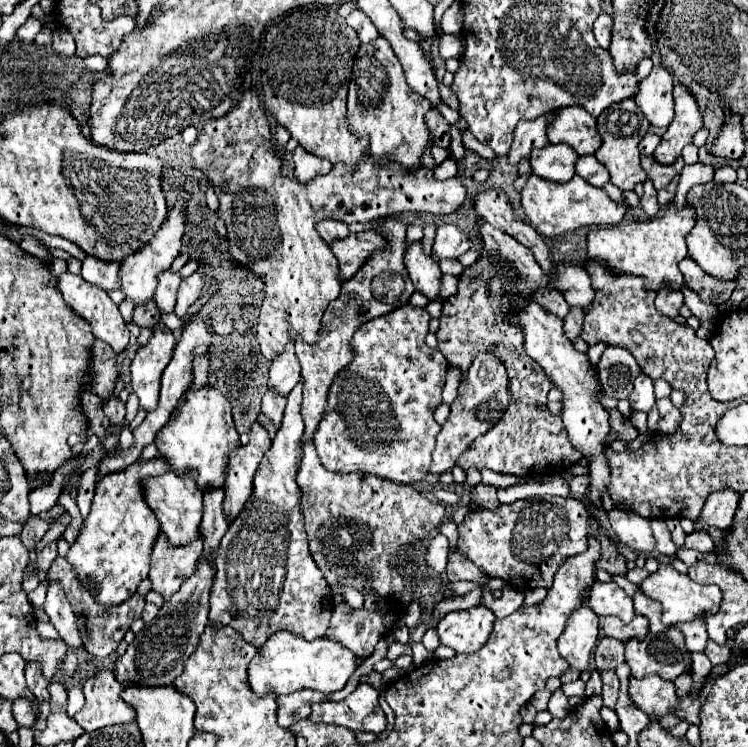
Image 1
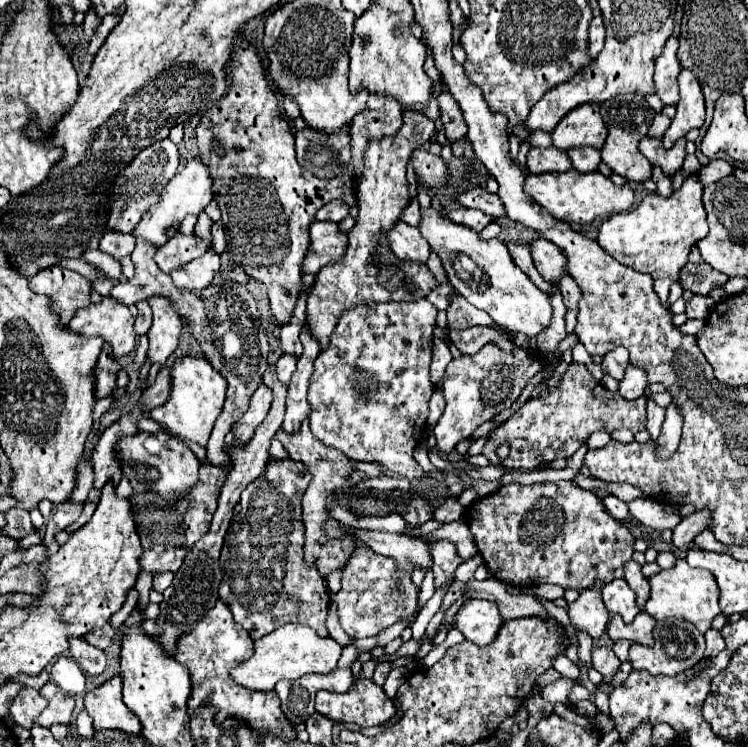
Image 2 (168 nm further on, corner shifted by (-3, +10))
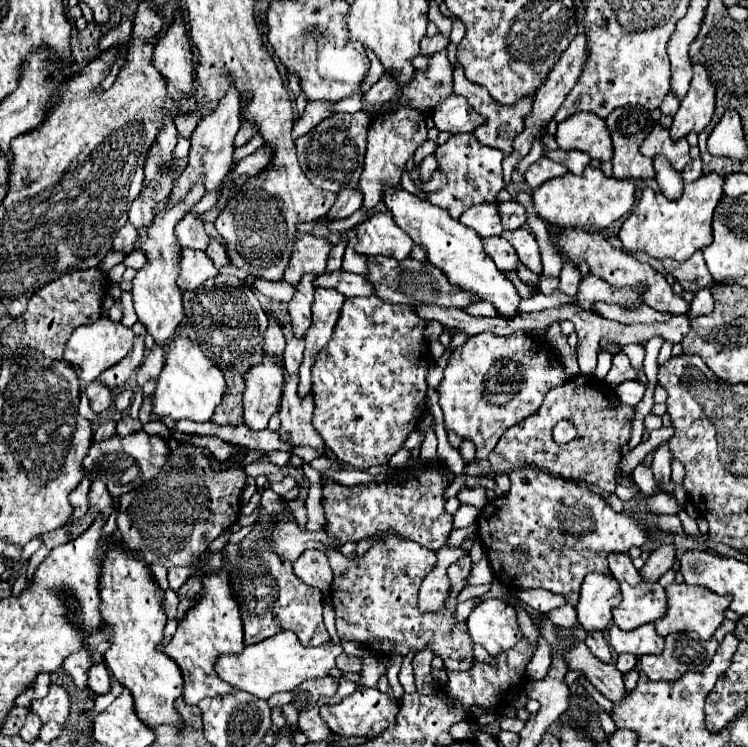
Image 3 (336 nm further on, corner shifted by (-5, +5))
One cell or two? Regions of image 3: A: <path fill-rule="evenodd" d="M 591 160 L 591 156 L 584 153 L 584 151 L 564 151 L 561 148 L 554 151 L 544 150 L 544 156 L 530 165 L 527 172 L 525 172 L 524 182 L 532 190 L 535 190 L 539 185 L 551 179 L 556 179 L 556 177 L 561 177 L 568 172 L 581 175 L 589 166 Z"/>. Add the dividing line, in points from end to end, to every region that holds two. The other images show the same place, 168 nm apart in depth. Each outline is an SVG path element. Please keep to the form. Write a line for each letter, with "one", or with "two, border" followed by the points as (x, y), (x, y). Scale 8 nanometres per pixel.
A: two, border (544, 156), (560, 162), (568, 171)

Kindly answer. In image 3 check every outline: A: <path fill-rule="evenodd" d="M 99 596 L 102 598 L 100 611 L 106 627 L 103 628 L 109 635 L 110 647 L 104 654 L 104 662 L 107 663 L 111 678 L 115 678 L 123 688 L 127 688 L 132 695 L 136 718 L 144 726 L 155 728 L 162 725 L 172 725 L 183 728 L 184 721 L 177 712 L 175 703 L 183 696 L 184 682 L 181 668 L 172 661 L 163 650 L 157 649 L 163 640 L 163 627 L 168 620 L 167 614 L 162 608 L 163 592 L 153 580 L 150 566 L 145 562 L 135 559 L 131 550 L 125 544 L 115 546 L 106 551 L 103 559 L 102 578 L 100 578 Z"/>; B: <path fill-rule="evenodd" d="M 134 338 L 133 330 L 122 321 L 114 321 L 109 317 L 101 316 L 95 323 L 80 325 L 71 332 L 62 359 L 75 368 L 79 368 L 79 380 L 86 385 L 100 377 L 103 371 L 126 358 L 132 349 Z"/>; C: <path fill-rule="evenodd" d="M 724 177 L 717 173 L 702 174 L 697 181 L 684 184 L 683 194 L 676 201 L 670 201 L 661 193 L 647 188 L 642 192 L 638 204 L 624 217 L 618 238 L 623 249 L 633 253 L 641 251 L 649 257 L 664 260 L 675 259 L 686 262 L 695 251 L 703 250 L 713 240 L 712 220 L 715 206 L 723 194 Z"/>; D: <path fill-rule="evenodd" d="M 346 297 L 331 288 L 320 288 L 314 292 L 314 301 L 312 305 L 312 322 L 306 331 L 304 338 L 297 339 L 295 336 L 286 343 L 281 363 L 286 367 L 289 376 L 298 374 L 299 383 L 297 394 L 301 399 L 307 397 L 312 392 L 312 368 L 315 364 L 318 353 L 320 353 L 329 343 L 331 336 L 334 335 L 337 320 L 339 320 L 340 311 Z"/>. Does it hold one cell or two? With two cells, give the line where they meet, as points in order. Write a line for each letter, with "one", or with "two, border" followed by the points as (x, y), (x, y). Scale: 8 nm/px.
A: one
B: one
C: one
D: two, border (304, 338), (303, 356), (297, 371), (298, 373)

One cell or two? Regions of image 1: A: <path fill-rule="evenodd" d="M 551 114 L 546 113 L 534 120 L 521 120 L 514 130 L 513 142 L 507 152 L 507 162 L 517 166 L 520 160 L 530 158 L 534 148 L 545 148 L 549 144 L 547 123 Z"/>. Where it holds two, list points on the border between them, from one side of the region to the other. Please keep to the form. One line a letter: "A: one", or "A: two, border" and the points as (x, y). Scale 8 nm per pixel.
A: one

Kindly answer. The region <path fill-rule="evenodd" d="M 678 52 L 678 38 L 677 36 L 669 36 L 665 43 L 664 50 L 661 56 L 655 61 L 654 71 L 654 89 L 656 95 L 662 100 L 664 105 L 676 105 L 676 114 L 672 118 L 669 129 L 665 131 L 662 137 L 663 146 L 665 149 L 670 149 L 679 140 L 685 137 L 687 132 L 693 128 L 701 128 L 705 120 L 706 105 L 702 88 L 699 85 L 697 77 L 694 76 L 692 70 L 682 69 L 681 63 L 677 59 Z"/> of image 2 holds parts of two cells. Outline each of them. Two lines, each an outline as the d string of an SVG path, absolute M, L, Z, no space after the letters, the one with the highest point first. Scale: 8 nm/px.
M669 36L661 56L655 61L654 89L664 105L677 105L680 100L678 77L682 67L677 52L678 38Z
M681 69L678 87L680 100L676 105L677 111L669 129L662 137L665 149L672 148L679 138L685 137L693 128L700 129L706 117L704 94L692 70Z

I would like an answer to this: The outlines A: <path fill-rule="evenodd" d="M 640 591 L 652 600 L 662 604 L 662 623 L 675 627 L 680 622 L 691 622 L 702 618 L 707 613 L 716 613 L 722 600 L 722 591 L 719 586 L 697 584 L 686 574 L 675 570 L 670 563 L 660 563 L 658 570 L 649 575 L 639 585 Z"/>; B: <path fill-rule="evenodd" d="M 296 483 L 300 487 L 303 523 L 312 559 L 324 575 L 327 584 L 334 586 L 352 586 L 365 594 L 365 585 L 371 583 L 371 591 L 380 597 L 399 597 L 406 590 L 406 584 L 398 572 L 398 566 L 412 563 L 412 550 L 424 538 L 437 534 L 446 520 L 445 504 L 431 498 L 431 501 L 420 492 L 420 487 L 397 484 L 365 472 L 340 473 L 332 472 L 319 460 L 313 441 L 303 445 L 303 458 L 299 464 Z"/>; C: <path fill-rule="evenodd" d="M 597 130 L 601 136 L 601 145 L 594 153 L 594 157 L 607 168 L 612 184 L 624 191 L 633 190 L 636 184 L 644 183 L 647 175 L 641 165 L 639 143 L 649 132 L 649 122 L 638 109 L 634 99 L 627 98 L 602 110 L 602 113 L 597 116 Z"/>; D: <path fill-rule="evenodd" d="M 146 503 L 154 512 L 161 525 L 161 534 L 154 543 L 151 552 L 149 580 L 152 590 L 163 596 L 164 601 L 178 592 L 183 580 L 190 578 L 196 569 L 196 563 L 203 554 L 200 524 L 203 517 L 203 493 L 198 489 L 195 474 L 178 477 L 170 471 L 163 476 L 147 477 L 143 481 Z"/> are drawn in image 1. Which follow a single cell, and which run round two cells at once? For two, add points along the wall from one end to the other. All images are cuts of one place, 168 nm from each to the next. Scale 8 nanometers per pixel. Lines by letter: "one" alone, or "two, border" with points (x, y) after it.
A: one
B: one
C: one
D: two, border (161, 533), (170, 544), (175, 546), (190, 543), (197, 537), (200, 537)

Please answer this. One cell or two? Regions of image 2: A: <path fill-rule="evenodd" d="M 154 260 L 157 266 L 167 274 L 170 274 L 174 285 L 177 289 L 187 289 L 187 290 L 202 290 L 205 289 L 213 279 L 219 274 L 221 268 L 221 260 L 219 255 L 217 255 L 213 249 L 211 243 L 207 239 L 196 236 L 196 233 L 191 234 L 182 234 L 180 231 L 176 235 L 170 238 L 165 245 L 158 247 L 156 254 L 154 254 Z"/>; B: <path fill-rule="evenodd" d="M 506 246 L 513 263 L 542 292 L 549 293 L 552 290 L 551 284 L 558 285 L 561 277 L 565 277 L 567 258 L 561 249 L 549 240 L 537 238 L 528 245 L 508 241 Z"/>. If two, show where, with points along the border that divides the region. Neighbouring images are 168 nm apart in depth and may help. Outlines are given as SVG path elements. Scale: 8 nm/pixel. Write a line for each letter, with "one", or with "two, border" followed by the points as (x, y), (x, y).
A: two, border (211, 248), (209, 247), (199, 256), (193, 257), (169, 273)
B: two, border (529, 245), (532, 264), (538, 273), (550, 284)

